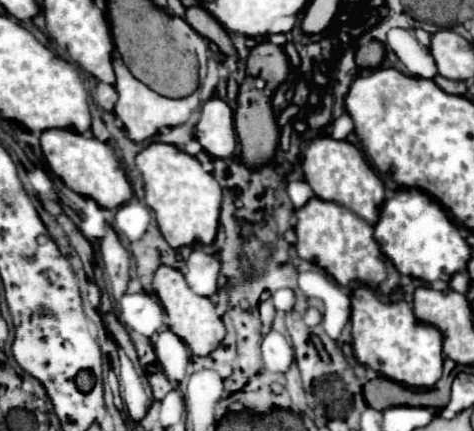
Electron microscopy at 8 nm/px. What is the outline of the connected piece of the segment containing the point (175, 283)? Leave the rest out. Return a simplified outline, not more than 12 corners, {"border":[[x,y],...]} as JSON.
{"border":[[167,265],[155,271],[169,329],[209,355],[225,337],[211,299]]}

